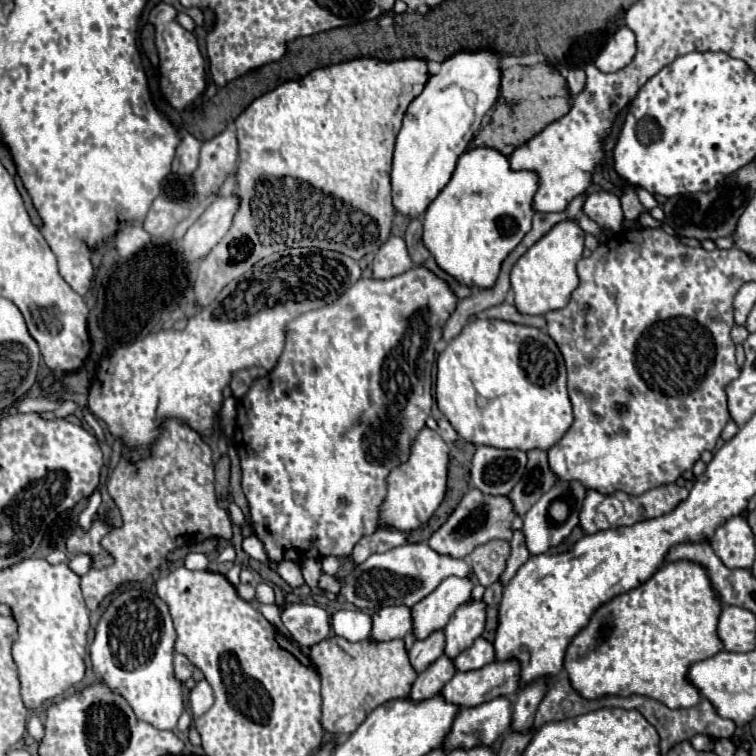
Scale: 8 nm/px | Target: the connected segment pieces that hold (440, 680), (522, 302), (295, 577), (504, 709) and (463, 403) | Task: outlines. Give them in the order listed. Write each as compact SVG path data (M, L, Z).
M447 656L437 658L425 672L421 672L411 688L409 700L413 702L421 702L421 700L429 700L435 694L441 692L441 688L451 680L451 676L455 674L455 666Z
M565 220L555 224L539 242L535 242L513 266L511 288L515 294L515 308L521 314L545 316L547 312L561 310L569 302L571 292L577 288L575 264L583 256L583 230L577 222Z
M283 560L283 562L278 564L277 572L292 588L297 588L305 584L300 565L297 562Z
M495 698L491 702L479 704L475 708L461 710L453 720L449 734L443 740L443 750L471 750L481 746L491 746L497 736L509 730L511 722L511 702L507 698Z
M473 320L437 358L437 406L457 434L479 446L549 450L573 424L565 362L543 330L503 320Z

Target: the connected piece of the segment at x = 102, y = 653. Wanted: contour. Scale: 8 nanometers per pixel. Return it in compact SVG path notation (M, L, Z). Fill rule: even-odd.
M129 588L115 596L107 606L105 614L101 616L95 632L95 640L91 644L91 664L93 672L103 676L103 682L119 692L135 710L135 716L143 722L149 722L157 730L175 730L177 720L183 714L183 692L181 682L173 674L173 642L175 642L175 628L169 616L169 610L163 600L157 598L151 590Z

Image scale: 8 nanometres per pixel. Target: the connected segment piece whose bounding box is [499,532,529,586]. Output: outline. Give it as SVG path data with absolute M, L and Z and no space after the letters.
M513 532L513 538L511 538L511 554L509 554L509 560L507 560L507 566L505 566L505 572L501 574L501 584L509 584L509 580L515 576L517 568L521 568L521 564L525 564L525 560L529 558L529 552L525 548L525 542L523 542L523 534L521 532Z

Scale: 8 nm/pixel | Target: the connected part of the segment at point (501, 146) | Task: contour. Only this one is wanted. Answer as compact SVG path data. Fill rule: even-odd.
M531 64L531 66L511 66L501 70L501 88L499 98L495 102L493 114L489 122L481 128L481 132L471 140L469 150L473 148L493 148L501 154L511 154L517 146L531 140L553 120L559 120L569 112L569 92L565 88L563 76L549 68L547 64ZM533 118L533 132L531 132Z

